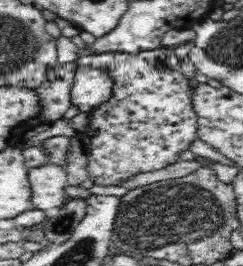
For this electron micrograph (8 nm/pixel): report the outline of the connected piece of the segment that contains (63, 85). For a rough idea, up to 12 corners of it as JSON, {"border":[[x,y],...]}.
{"border":[[58,64],[35,91],[43,109],[23,129],[63,118],[78,66]]}

